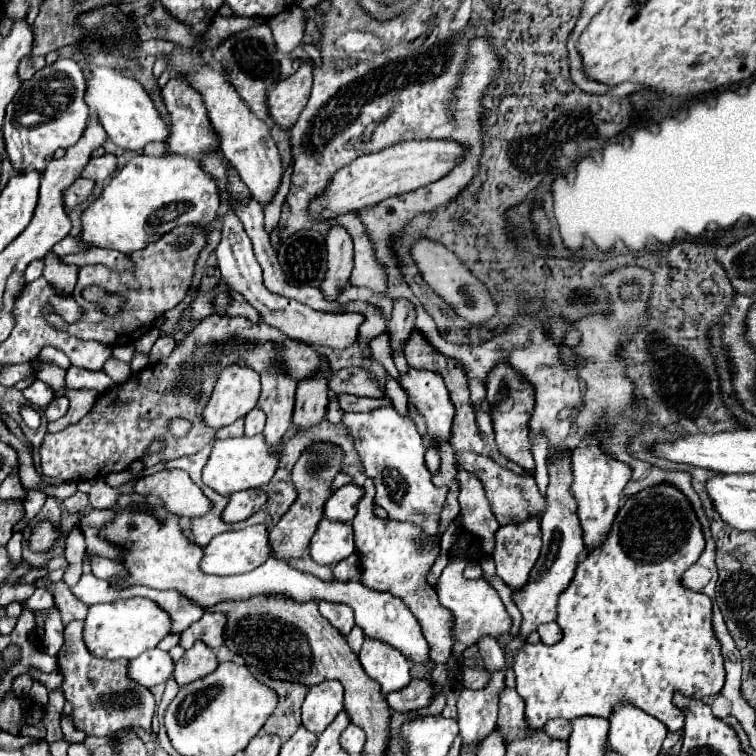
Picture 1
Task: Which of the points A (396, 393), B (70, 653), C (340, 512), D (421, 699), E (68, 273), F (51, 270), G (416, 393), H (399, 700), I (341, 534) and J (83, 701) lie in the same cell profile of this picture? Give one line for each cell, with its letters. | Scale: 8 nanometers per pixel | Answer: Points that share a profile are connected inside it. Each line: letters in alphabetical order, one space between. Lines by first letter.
A
B J
C
D H
E F
G
I

